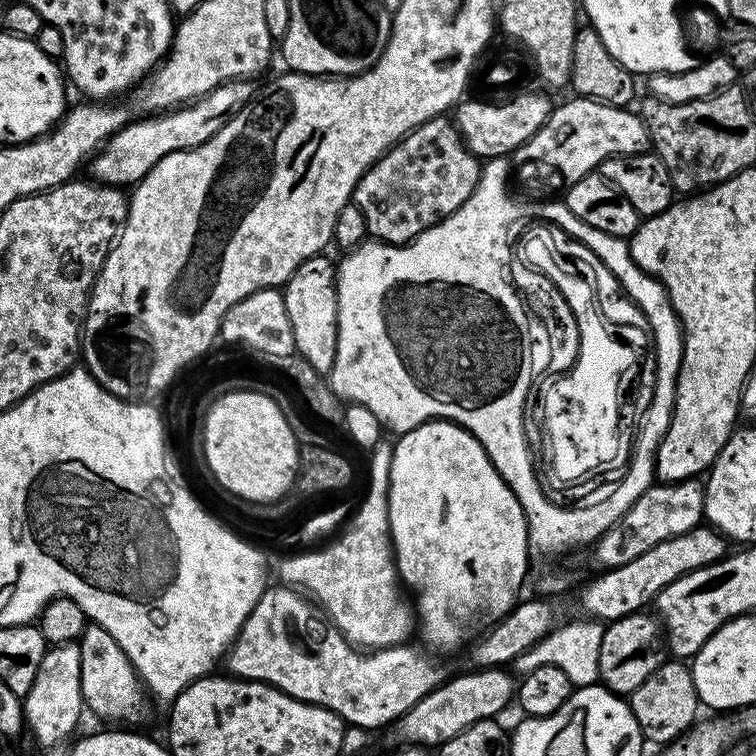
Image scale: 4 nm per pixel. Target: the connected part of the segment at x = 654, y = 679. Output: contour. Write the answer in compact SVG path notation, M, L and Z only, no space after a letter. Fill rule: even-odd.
M668 658L659 668L630 693L632 713L638 722L645 741L656 743L656 746L671 744L679 740L697 719L696 708L701 707L700 699L694 686L694 678L687 663L676 658Z

